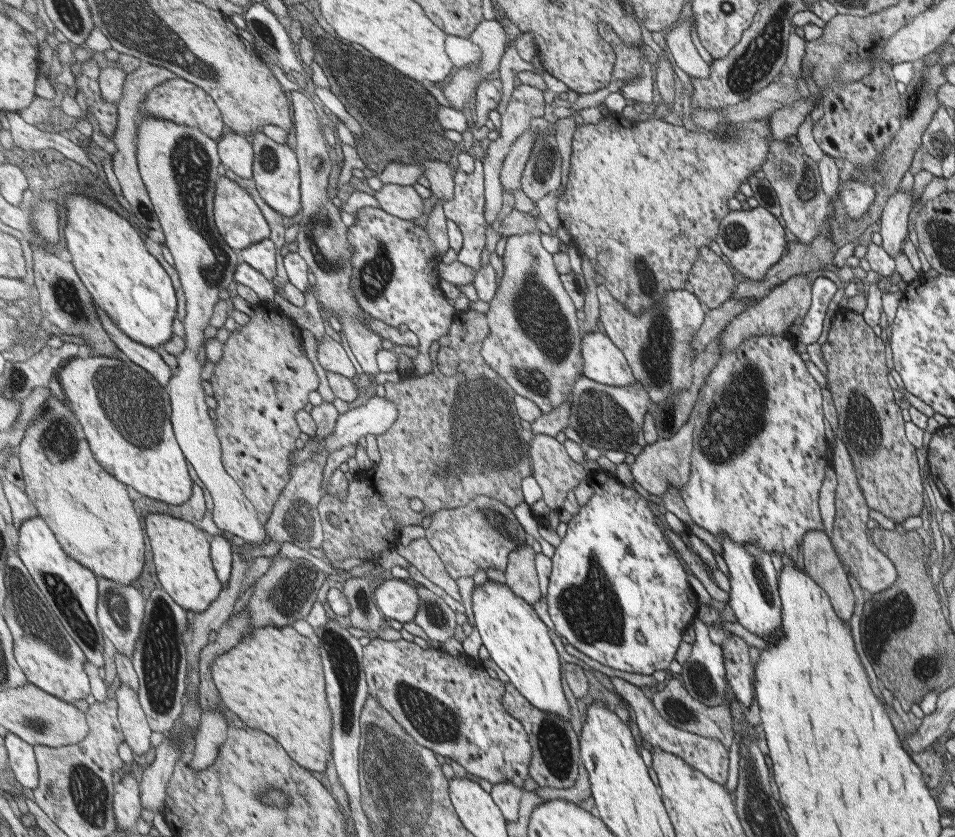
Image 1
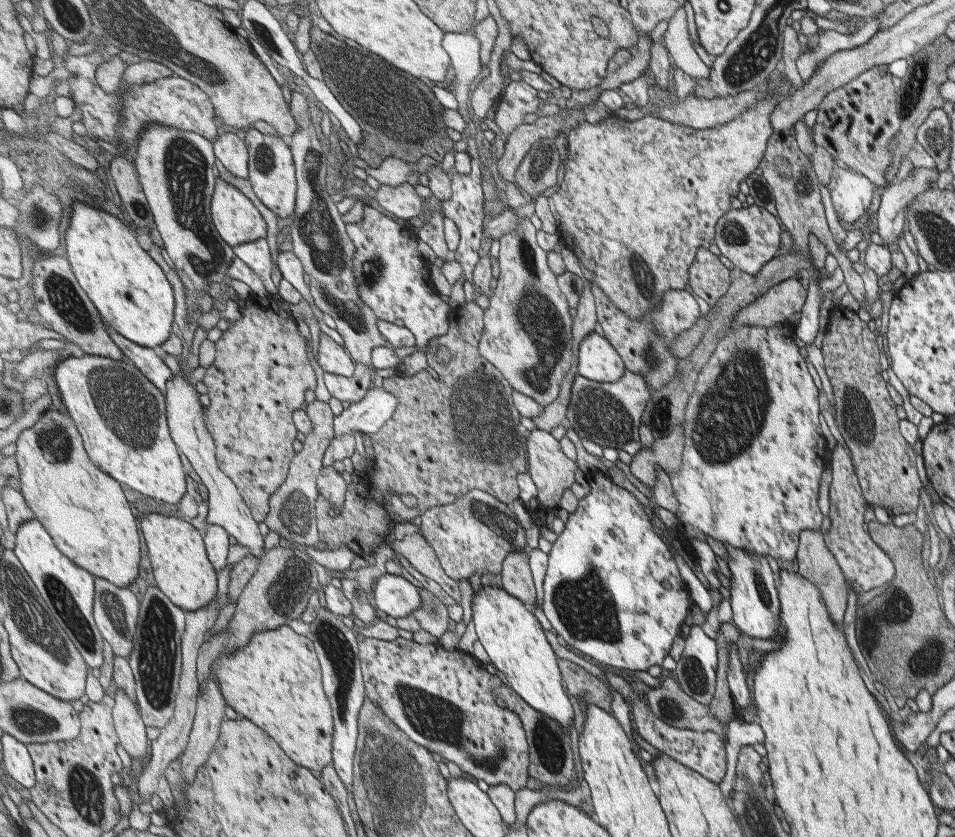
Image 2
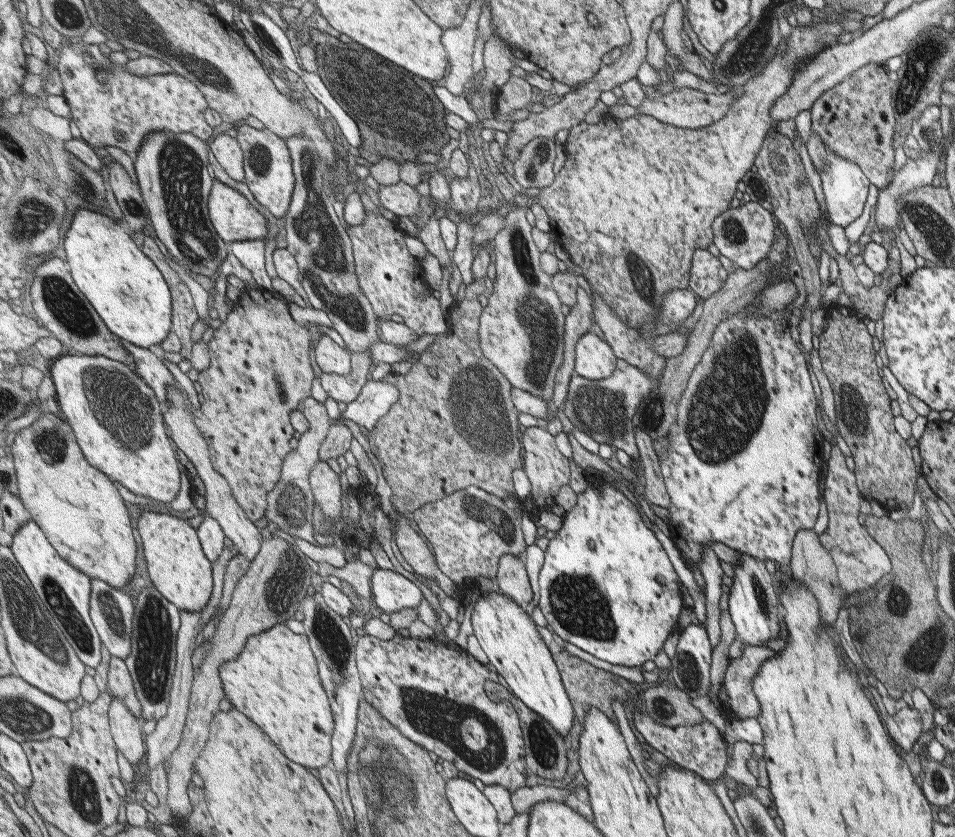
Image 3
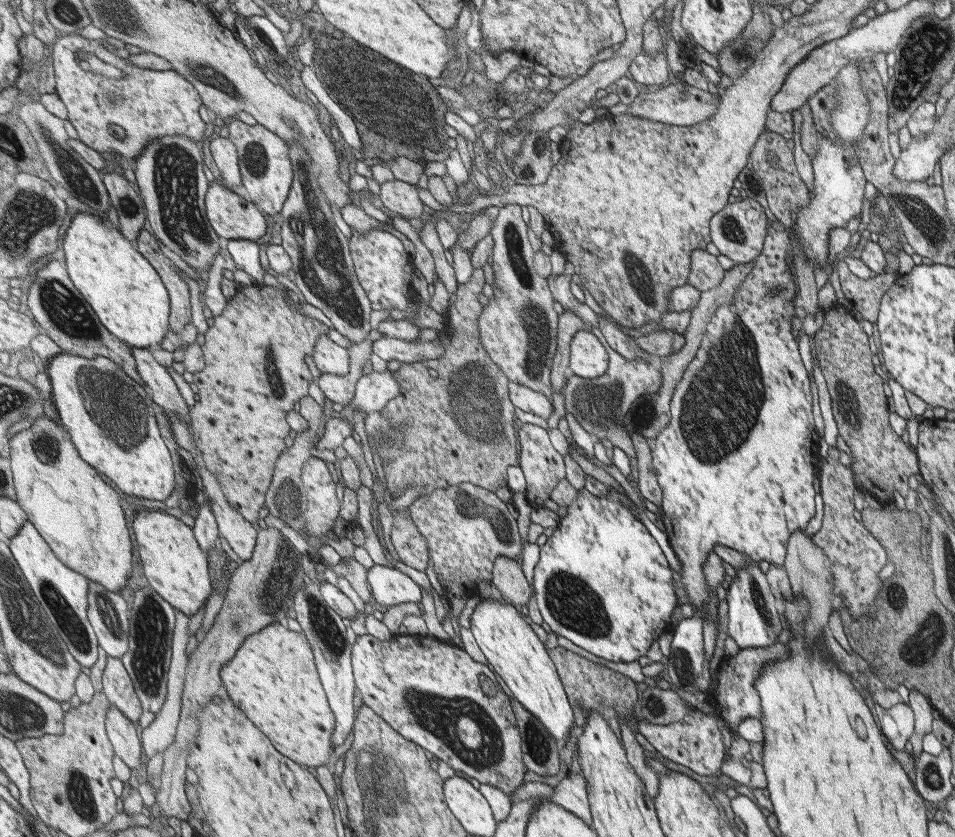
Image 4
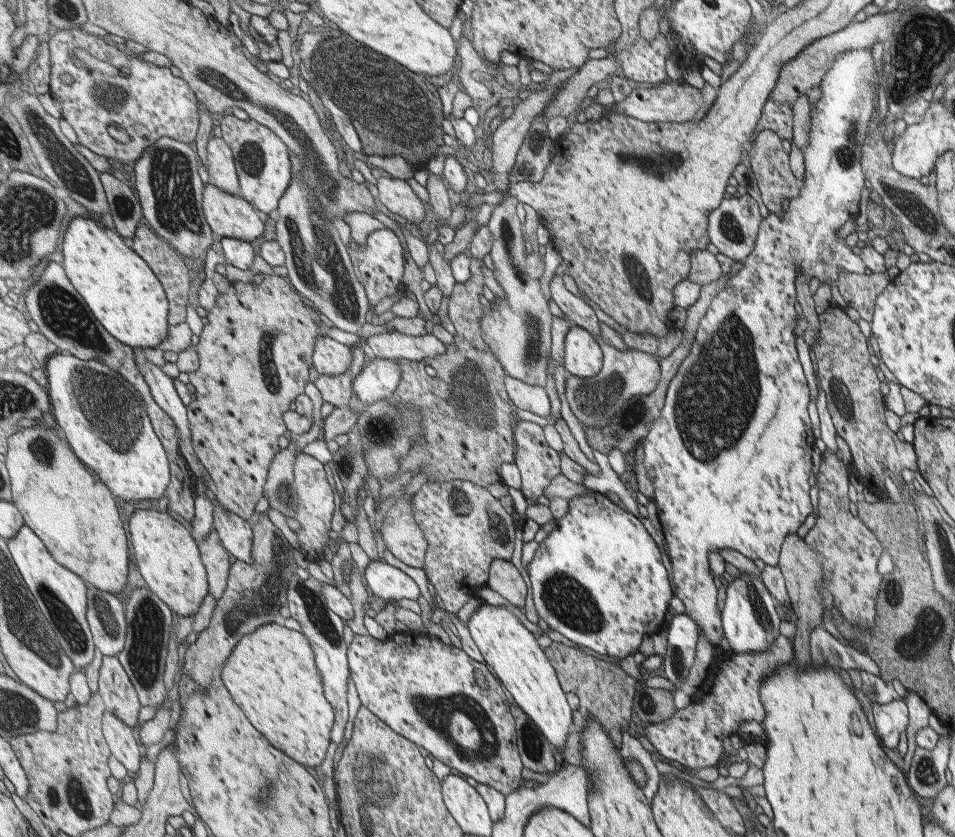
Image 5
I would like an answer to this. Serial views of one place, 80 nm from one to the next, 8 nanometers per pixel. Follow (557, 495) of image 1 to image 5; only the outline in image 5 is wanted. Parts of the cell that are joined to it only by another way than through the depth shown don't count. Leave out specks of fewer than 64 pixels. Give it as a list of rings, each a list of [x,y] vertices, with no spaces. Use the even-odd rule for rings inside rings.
[[[516,421],[514,434],[518,446],[515,464],[519,468],[523,479],[521,491],[528,502],[537,503],[537,498],[543,496],[545,490],[551,486],[551,482],[559,474],[562,474],[561,453],[549,446],[543,428],[539,424],[535,424],[535,422]]]

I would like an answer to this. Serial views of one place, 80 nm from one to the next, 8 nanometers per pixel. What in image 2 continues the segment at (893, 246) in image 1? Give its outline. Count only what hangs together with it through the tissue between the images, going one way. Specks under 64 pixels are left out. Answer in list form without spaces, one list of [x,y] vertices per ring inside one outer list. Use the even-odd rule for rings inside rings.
[[[924,167],[913,168],[906,179],[894,181],[883,187],[879,207],[875,211],[875,224],[877,224],[877,234],[881,237],[882,244],[886,247],[889,244],[897,243],[897,238],[906,233],[904,210],[913,198],[917,197],[924,190],[929,189],[929,184],[935,182],[938,171],[936,169],[925,169]]]

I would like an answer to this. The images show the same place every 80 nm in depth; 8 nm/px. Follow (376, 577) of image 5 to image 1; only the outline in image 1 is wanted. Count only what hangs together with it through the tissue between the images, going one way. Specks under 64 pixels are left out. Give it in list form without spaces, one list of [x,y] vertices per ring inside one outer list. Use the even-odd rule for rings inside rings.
[[[390,577],[376,589],[376,601],[388,619],[413,622],[420,609],[418,587],[409,580]]]

